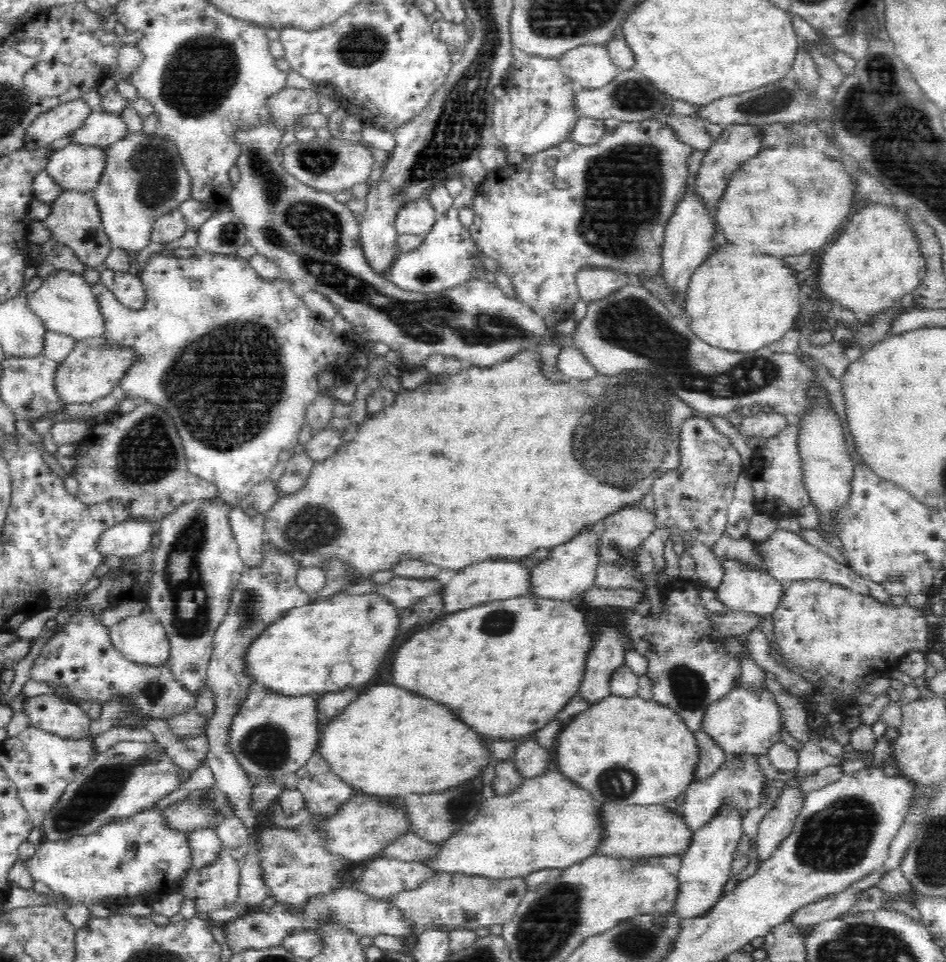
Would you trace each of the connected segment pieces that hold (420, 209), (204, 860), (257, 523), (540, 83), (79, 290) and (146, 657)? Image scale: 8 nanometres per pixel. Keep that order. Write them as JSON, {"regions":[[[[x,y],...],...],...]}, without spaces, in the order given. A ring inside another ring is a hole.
{"regions":[[[[420,198],[406,204],[396,215],[395,229],[398,236],[404,234],[425,238],[434,226],[436,215],[428,199]]],[[[200,827],[185,831],[185,839],[190,849],[191,866],[195,869],[210,864],[216,858],[216,854],[223,849],[214,828]]],[[[234,507],[228,514],[228,522],[234,540],[239,546],[239,555],[244,564],[254,565],[261,560],[264,516],[241,507]]],[[[530,58],[526,66],[520,70],[514,70],[510,80],[510,90],[499,99],[495,99],[492,113],[494,141],[500,141],[508,150],[518,150],[525,155],[536,154],[548,150],[552,145],[560,141],[568,140],[571,128],[578,118],[577,112],[573,109],[574,84],[571,79],[560,70],[557,59]]],[[[66,271],[55,273],[48,281],[44,281],[38,290],[27,294],[27,302],[29,308],[40,318],[48,330],[71,336],[76,341],[97,341],[104,337],[104,317],[101,316],[100,308],[98,307],[98,303],[96,303],[96,296],[92,292],[92,286],[86,282],[82,275],[72,275],[66,273]]],[[[148,608],[140,614],[122,618],[117,624],[108,627],[107,631],[111,645],[120,654],[123,654],[126,660],[143,665],[161,665],[168,660],[169,642],[165,628],[160,624],[157,616]]]]}

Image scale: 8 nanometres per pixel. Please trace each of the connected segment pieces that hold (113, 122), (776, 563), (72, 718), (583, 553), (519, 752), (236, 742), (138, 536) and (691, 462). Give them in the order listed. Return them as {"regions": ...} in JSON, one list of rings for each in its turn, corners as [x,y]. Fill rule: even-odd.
{"regions":[[[[92,109],[80,128],[71,134],[71,142],[108,148],[126,138],[129,129],[120,113]]],[[[778,529],[766,542],[760,543],[758,548],[768,555],[767,560],[763,561],[763,566],[780,582],[788,583],[793,580],[822,579],[832,584],[839,584],[848,590],[855,591],[864,596],[870,596],[880,604],[891,604],[892,602],[890,594],[888,594],[888,591],[886,591],[882,583],[877,583],[858,576],[850,567],[836,562],[834,558],[831,558],[820,549],[804,541],[804,539],[800,537],[800,534],[798,535],[788,530]]],[[[36,696],[28,700],[26,714],[31,726],[68,741],[91,738],[91,721],[79,706],[51,696]]],[[[599,527],[584,528],[584,531],[570,542],[552,547],[546,558],[542,558],[540,562],[528,567],[529,585],[527,590],[529,593],[540,598],[578,602],[579,596],[584,594],[586,589],[592,589],[595,584],[597,566],[602,564],[597,553],[597,529]]],[[[534,735],[519,738],[512,757],[512,764],[522,779],[532,779],[546,772],[551,757],[546,748],[536,742]]],[[[254,683],[232,721],[230,745],[242,768],[261,780],[293,777],[318,746],[318,697],[286,696]]],[[[138,521],[114,523],[98,535],[93,548],[100,555],[134,557],[148,550],[157,525]]],[[[690,418],[680,426],[680,464],[672,472],[664,472],[660,480],[650,489],[654,497],[656,522],[664,528],[675,531],[686,530],[696,540],[712,548],[725,532],[728,507],[733,499],[734,487],[742,474],[742,456],[730,442],[730,439],[716,430],[712,421],[702,418]]]]}

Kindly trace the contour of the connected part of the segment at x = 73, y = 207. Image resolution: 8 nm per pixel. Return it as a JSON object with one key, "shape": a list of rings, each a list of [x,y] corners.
{"shape":[[[94,189],[87,191],[63,190],[50,204],[50,214],[42,220],[42,227],[55,239],[72,249],[81,262],[92,268],[101,268],[112,254],[112,247],[103,232],[100,209]]]}

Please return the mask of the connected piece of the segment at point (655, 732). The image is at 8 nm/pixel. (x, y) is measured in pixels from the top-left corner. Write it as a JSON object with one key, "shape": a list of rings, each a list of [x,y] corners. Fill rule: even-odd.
{"shape":[[[611,694],[578,714],[559,733],[556,768],[596,800],[628,800],[628,805],[663,805],[667,801],[672,804],[696,779],[700,756],[695,735],[678,713],[654,699],[638,698],[637,694],[630,698]]]}

